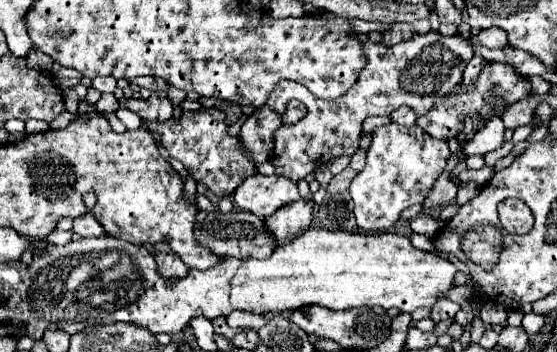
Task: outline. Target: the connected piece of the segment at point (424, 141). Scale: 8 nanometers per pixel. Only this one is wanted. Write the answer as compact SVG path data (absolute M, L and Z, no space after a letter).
M390 122L376 128L366 154L366 168L356 174L350 184L358 228L364 232L384 232L392 228L406 208L422 204L430 196L432 186L442 174L448 156L448 142L440 142L438 138L424 134L424 130L420 130L416 124L400 126Z

